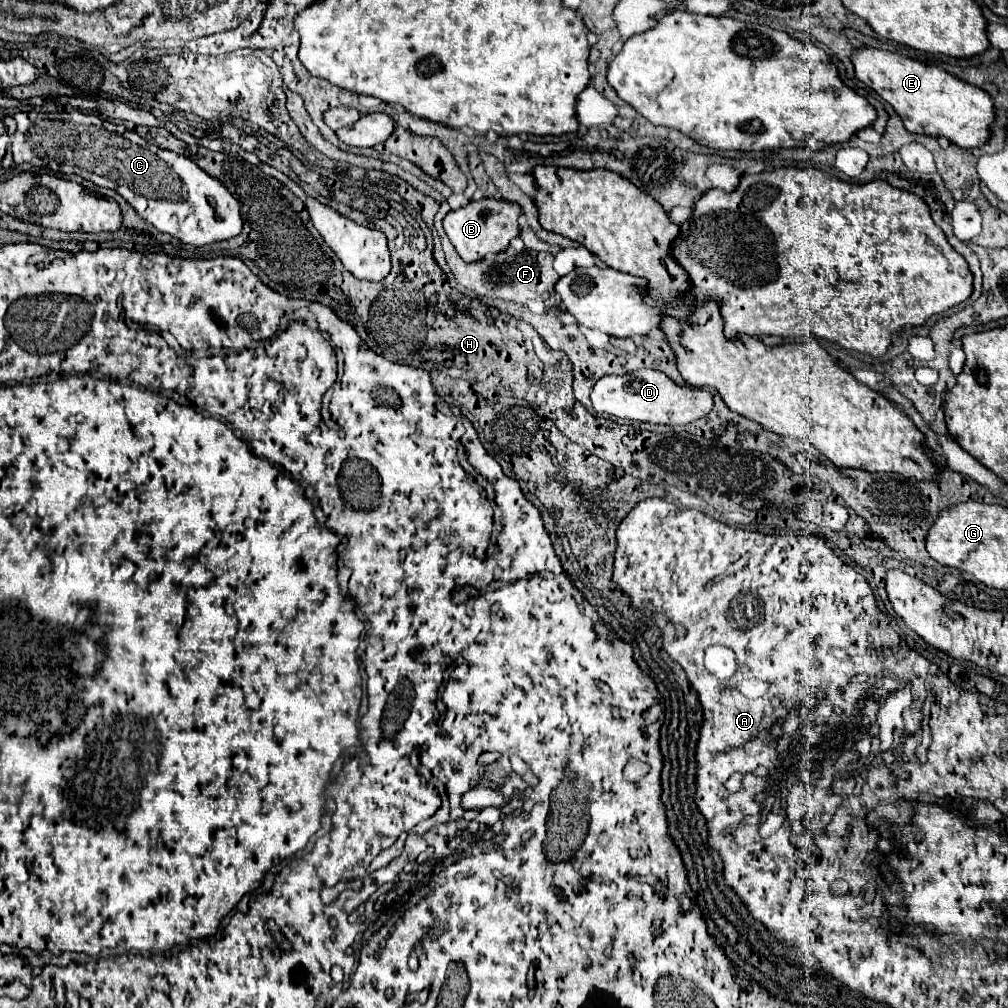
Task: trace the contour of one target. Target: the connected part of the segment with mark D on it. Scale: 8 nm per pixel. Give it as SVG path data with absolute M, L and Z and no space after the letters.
M637 370L621 376L605 376L591 390L593 410L605 416L631 418L653 424L689 424L707 416L713 408L713 396L709 390L679 386L659 370Z

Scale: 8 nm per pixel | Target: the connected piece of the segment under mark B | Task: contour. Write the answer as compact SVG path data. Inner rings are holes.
M495 198L471 200L467 206L459 210L451 210L443 218L443 230L449 236L451 244L455 246L457 254L465 262L475 262L489 252L495 252L495 254L503 252L509 246L509 240L519 236L519 224L517 224L519 214L521 214L521 208L507 200L495 200Z

